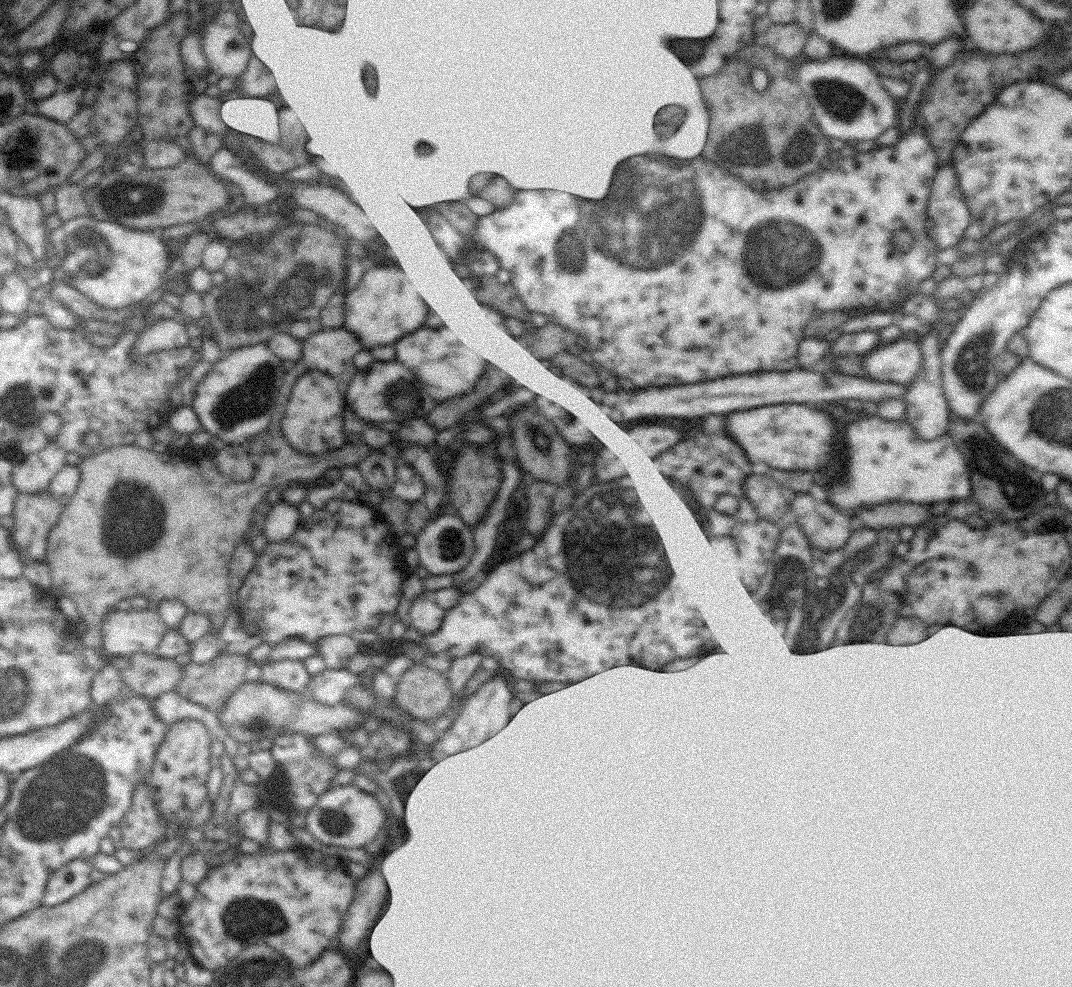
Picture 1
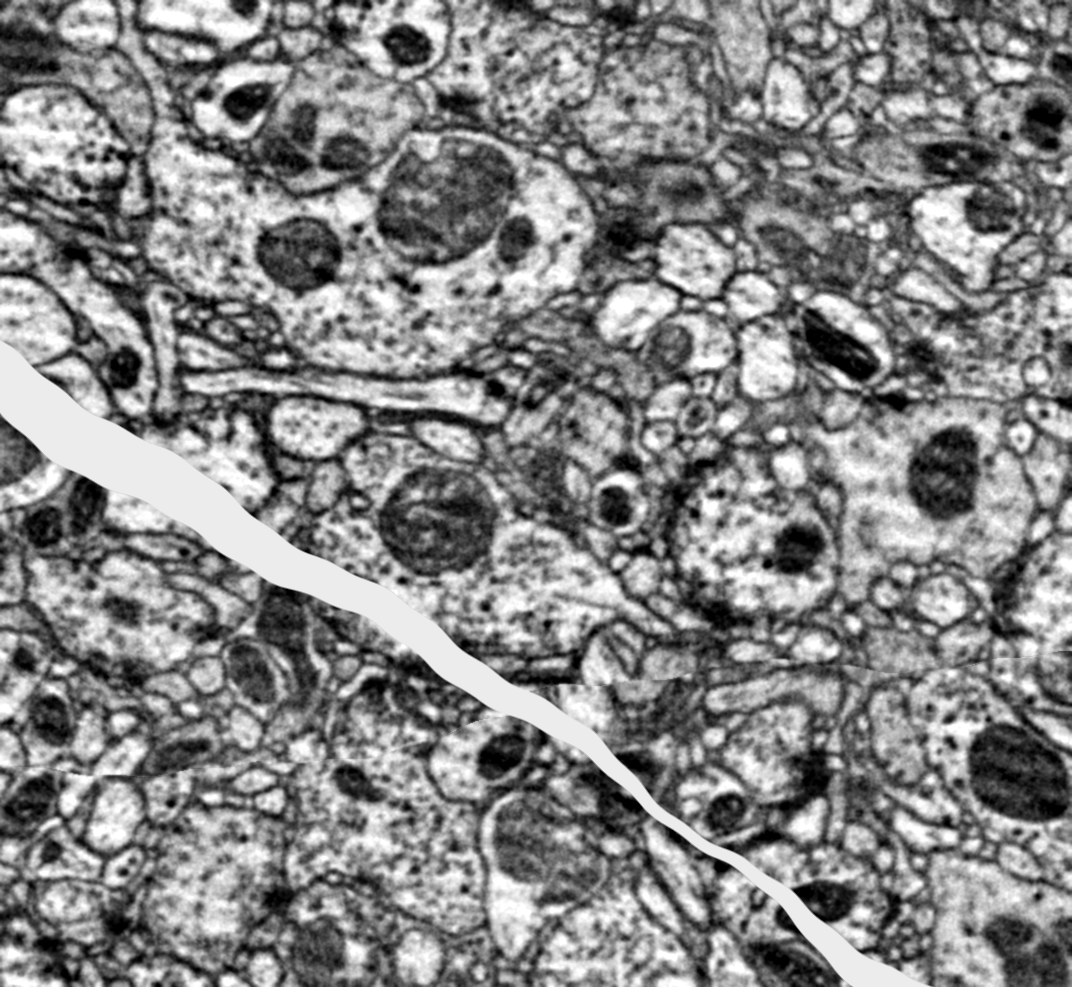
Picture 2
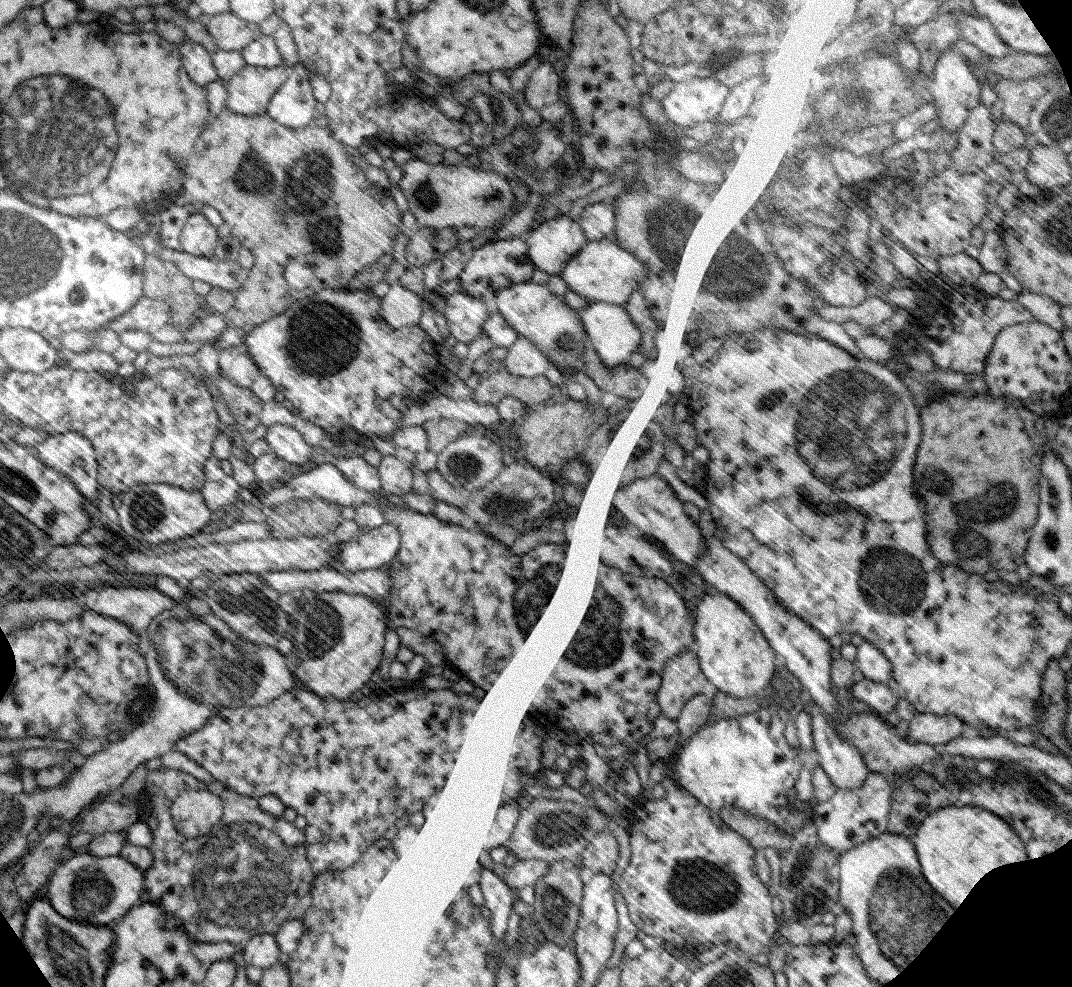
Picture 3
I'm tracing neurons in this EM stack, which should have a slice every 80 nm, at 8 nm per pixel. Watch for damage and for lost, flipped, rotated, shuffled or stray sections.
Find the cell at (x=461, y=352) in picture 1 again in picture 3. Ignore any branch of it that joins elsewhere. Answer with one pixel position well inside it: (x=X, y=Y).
(x=610, y=330)

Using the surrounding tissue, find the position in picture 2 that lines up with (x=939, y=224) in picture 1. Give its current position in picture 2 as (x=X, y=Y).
(x=150, y=221)

